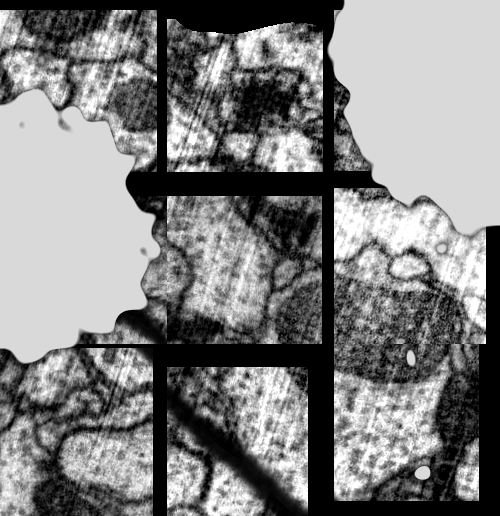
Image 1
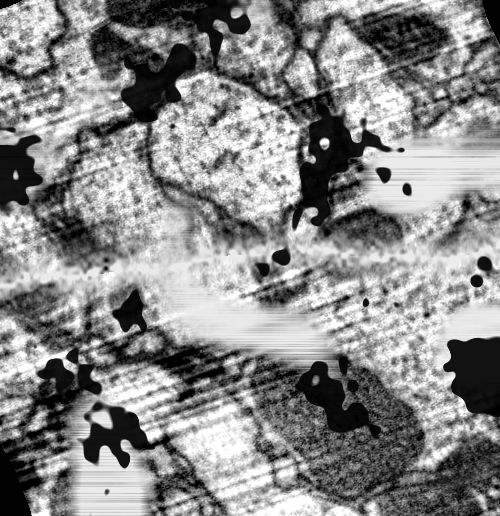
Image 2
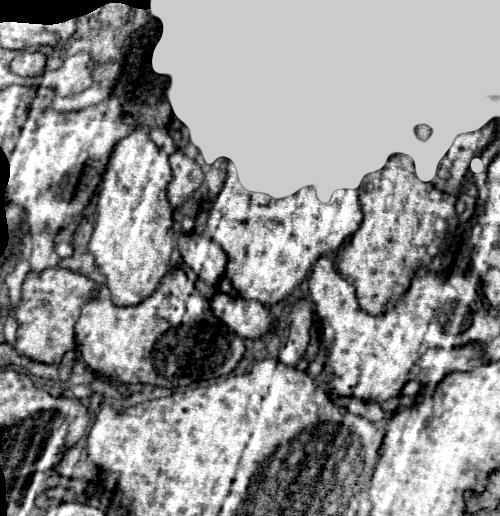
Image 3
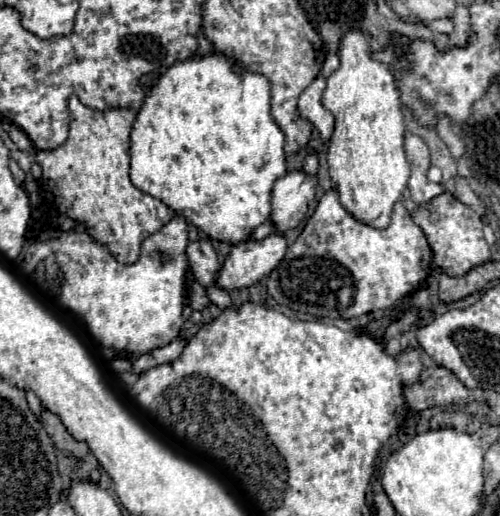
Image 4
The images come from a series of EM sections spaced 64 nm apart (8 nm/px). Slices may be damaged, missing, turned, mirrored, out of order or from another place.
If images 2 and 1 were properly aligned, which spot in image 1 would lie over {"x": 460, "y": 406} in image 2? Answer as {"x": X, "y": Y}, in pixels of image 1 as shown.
{"x": 400, "y": 429}

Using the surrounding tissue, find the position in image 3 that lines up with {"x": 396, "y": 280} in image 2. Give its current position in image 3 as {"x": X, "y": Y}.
{"x": 196, "y": 401}

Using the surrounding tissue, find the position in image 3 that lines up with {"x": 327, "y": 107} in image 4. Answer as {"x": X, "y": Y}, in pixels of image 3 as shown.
{"x": 169, "y": 179}

